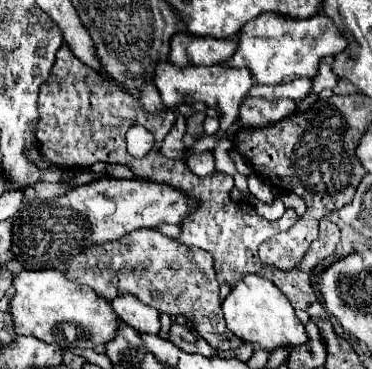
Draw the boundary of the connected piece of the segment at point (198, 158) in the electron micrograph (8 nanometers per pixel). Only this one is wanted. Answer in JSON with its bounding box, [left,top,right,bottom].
[186,151,214,177]

